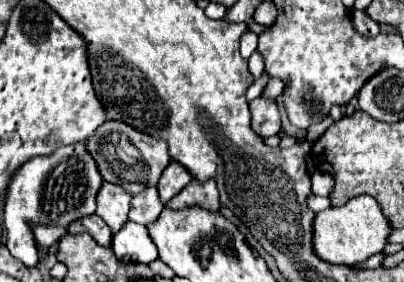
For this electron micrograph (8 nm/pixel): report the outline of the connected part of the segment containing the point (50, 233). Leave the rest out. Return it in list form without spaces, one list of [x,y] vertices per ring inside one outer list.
[[[36,226],[34,232],[36,232],[36,244],[38,244],[42,256],[46,256],[48,248],[66,234],[64,228],[46,228],[46,226]]]

